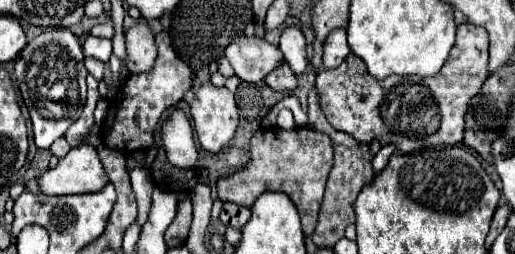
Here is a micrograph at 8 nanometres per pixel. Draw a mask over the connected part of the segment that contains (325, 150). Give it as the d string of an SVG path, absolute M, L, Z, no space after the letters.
M308 126L294 128L294 130L264 128L252 136L248 152L250 152L250 160L244 164L244 168L236 170L230 176L218 178L216 182L218 198L222 202L234 202L234 204L250 208L256 196L266 190L286 192L300 212L304 234L310 236L318 222L318 210L322 204L324 186L328 180L328 172L332 168L330 138L314 132Z

